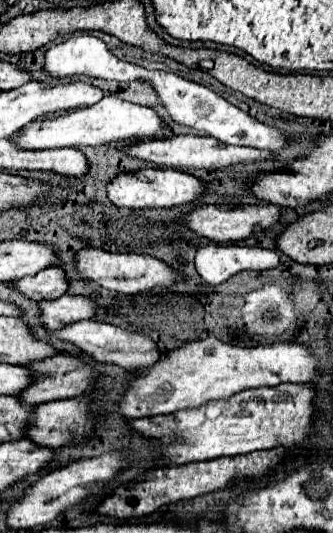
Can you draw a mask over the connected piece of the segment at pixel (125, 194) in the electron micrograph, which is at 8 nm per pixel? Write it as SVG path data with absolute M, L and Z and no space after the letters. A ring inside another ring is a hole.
M140 169L136 173L122 173L116 175L108 187L108 199L116 207L130 207L130 209L142 209L142 207L174 207L174 205L186 205L194 199L198 199L206 189L190 173L176 171L176 169Z

